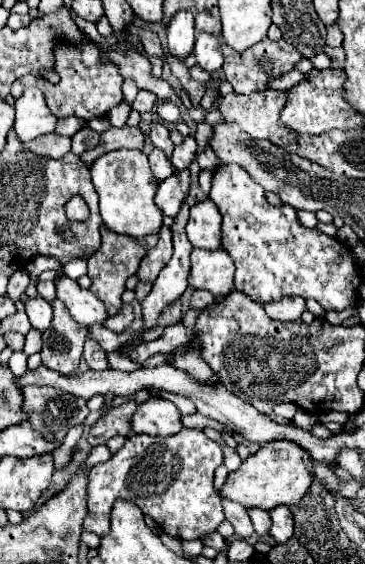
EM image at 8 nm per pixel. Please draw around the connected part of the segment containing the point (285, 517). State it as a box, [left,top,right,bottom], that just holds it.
[269,505,293,543]

